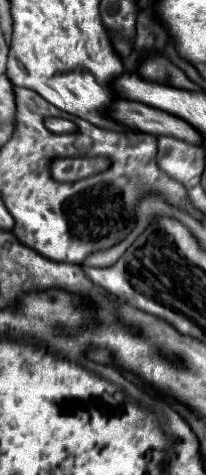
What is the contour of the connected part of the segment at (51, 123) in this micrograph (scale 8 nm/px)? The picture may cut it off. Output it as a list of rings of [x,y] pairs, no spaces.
[[[49,117],[44,119],[46,128],[54,134],[76,133],[77,127],[70,120],[64,118]]]

